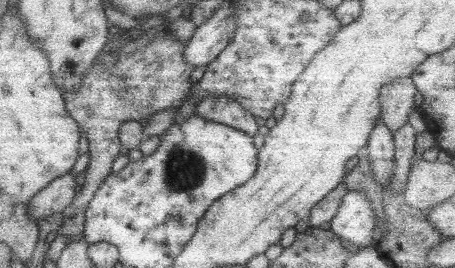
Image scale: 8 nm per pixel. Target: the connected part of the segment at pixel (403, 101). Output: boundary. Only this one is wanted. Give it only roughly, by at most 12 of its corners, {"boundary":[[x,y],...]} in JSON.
{"boundary":[[410,77],[379,88],[379,120],[395,133],[413,107]]}

